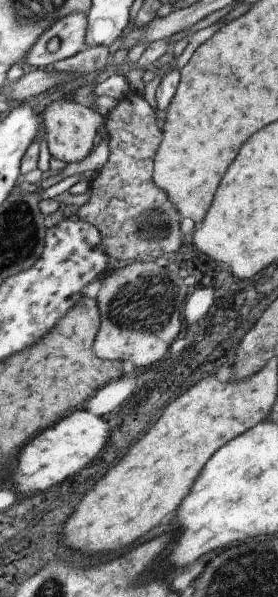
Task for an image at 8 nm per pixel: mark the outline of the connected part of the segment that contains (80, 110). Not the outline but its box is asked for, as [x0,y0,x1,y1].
[42,98,104,163]

